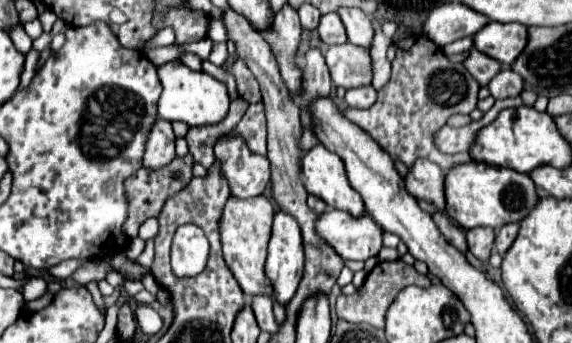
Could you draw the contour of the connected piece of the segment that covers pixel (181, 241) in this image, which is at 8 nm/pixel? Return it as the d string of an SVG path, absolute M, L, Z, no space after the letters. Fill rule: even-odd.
M180 226L172 240L172 272L180 278L200 274L206 266L208 252L210 244L198 226Z

